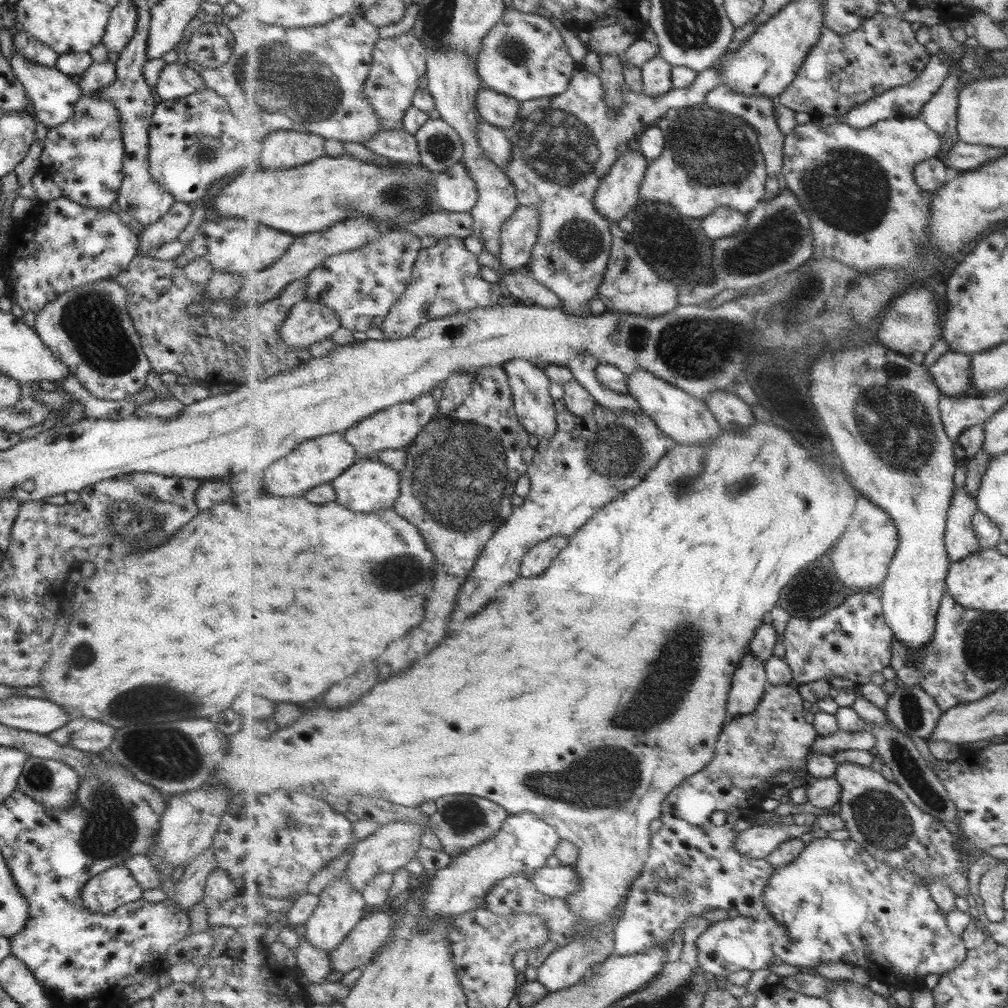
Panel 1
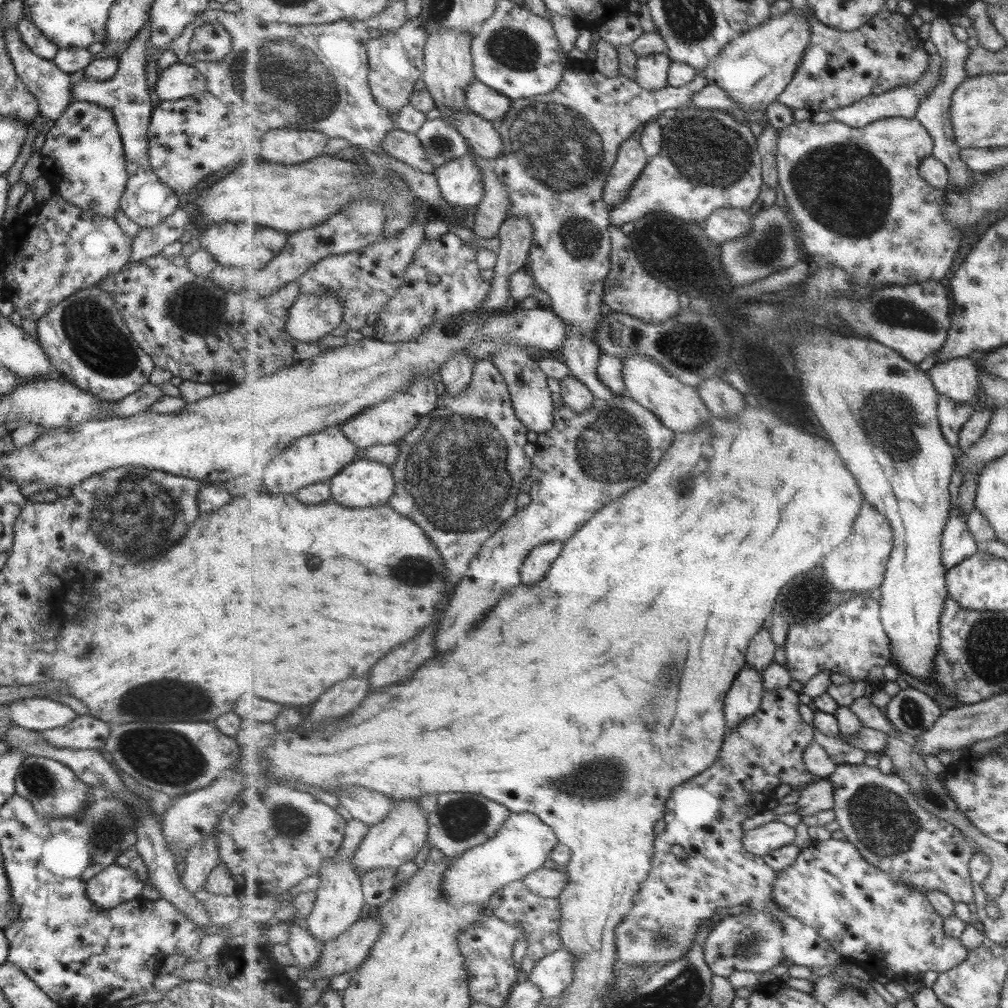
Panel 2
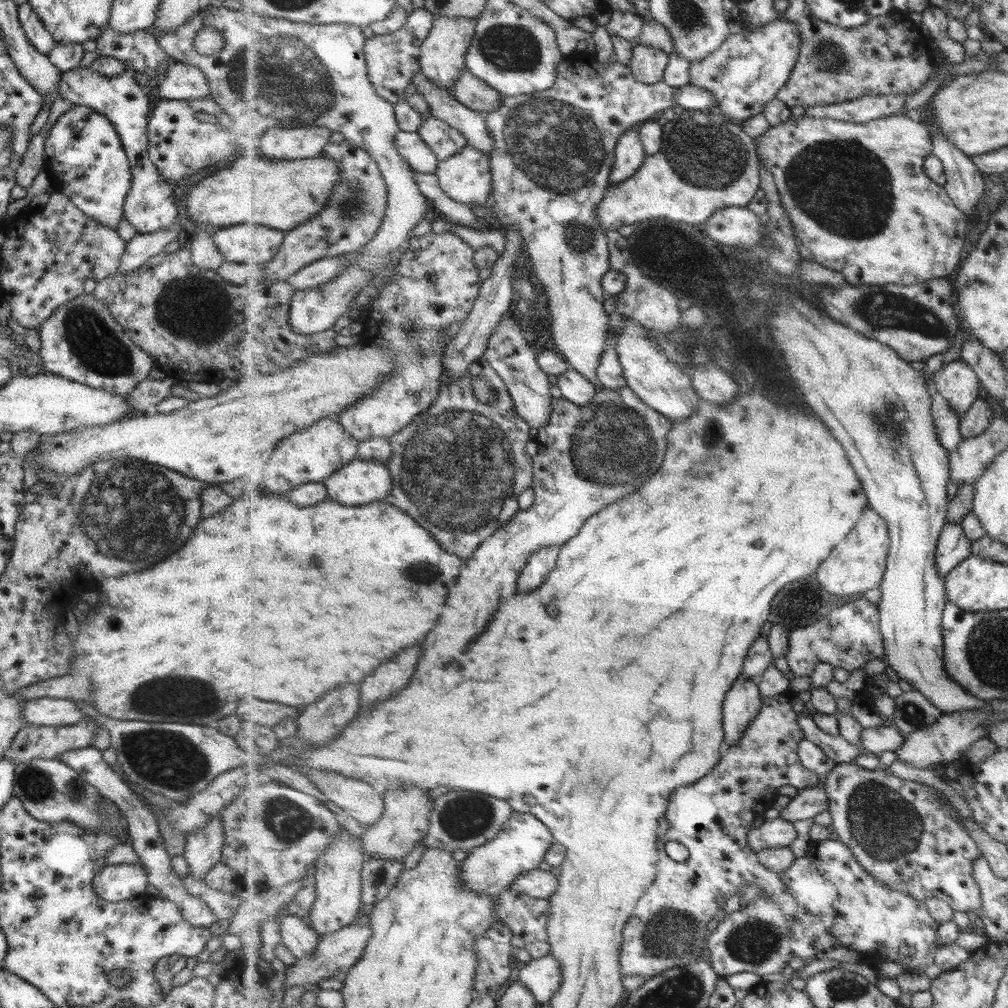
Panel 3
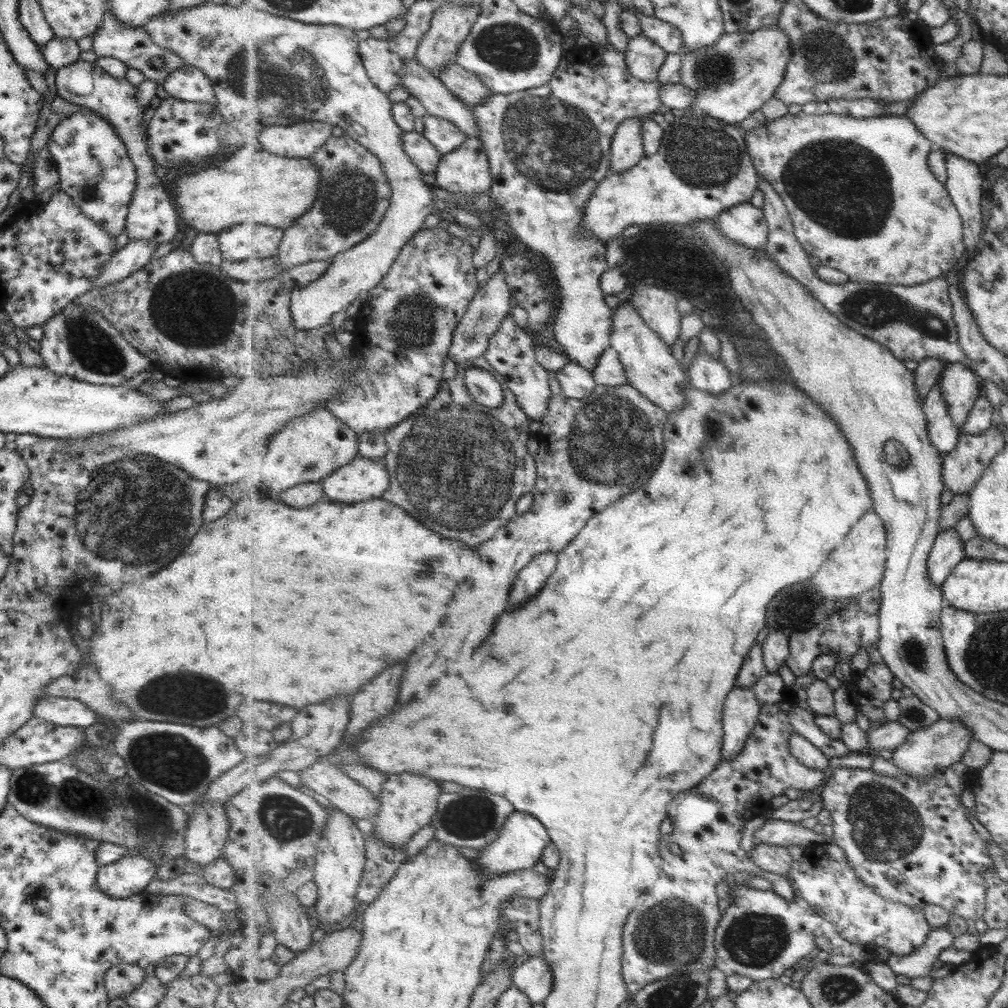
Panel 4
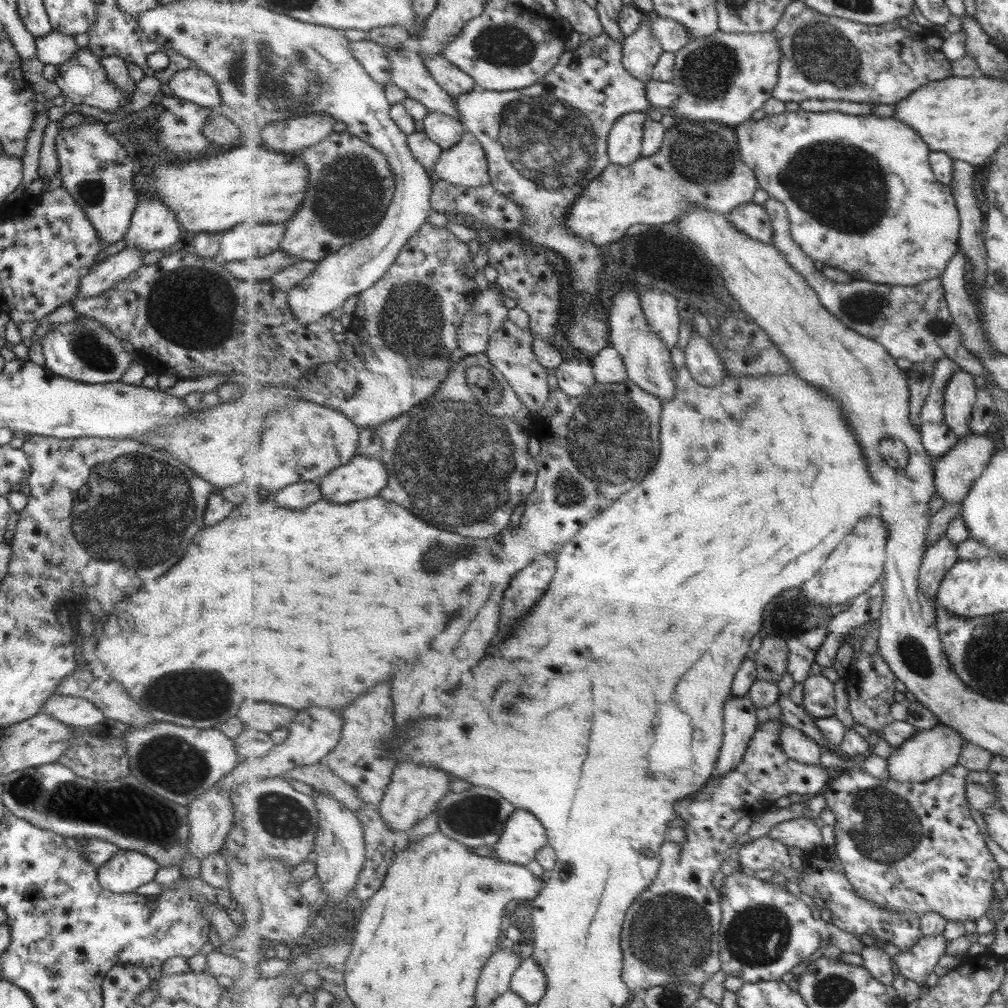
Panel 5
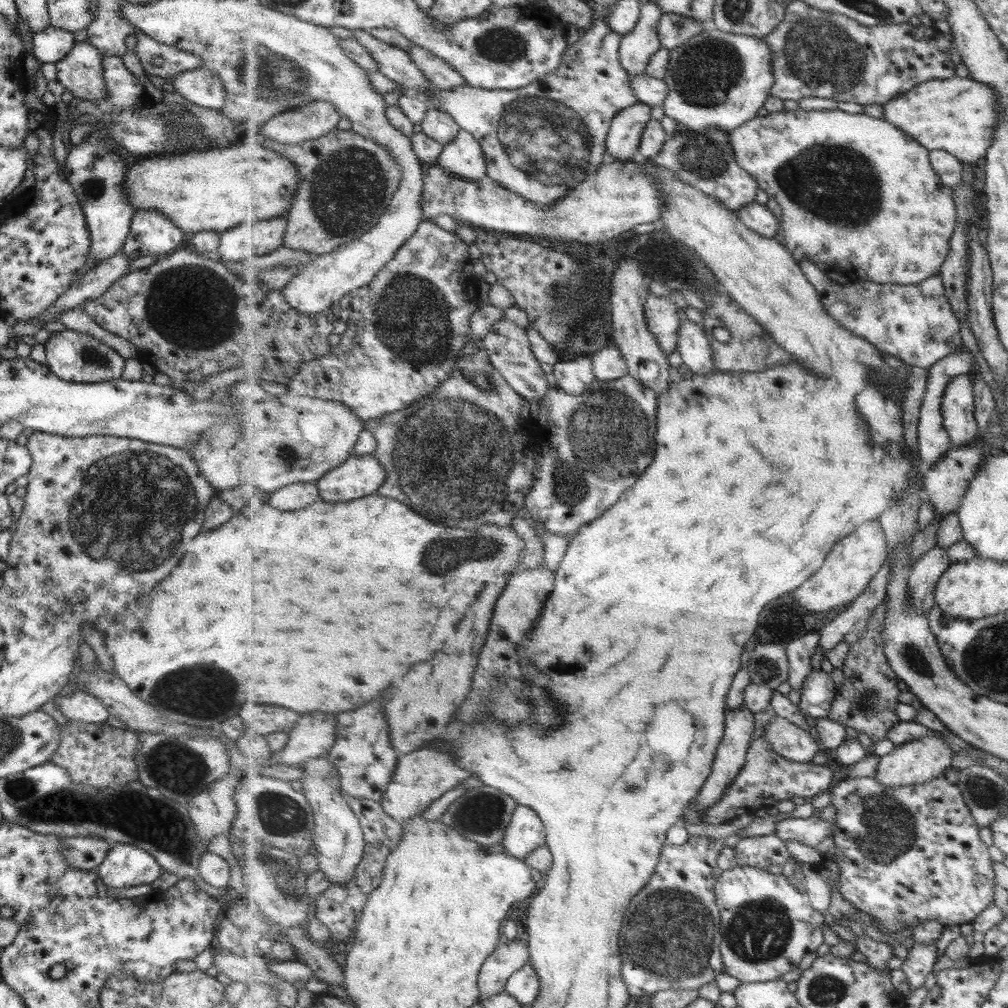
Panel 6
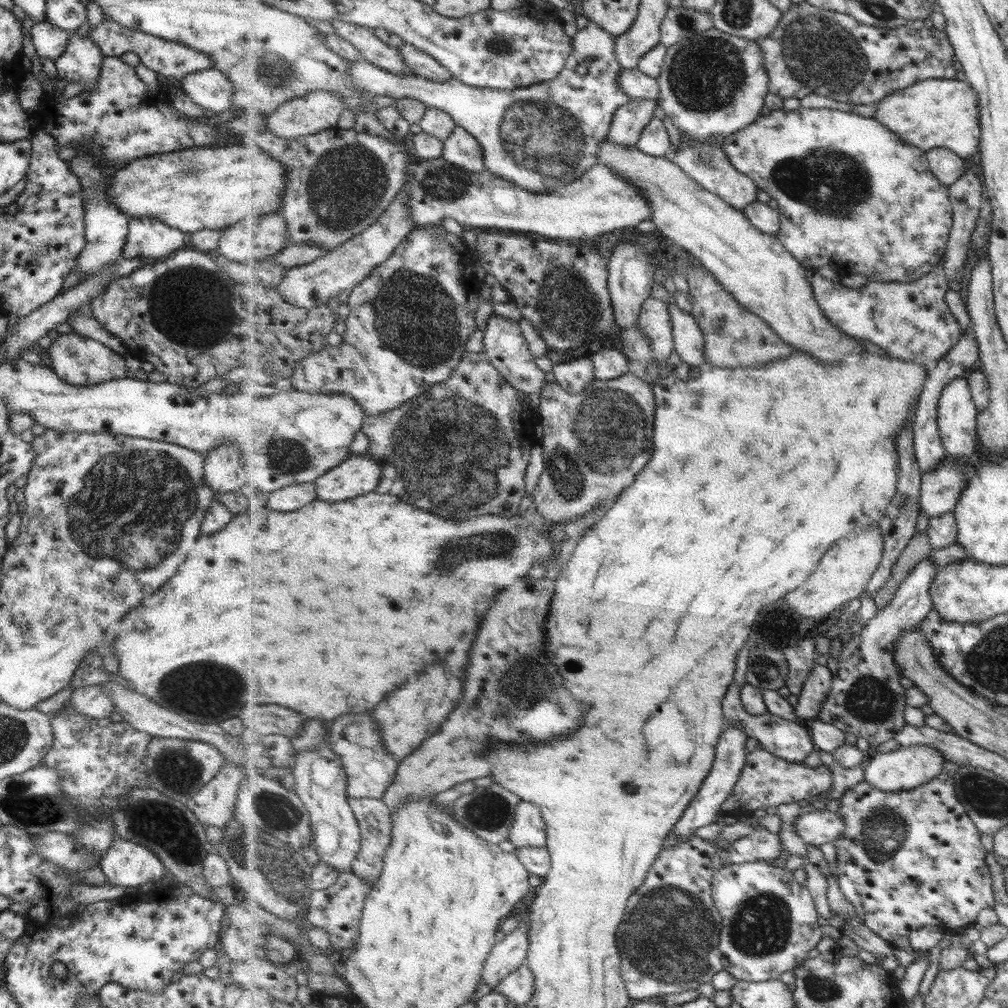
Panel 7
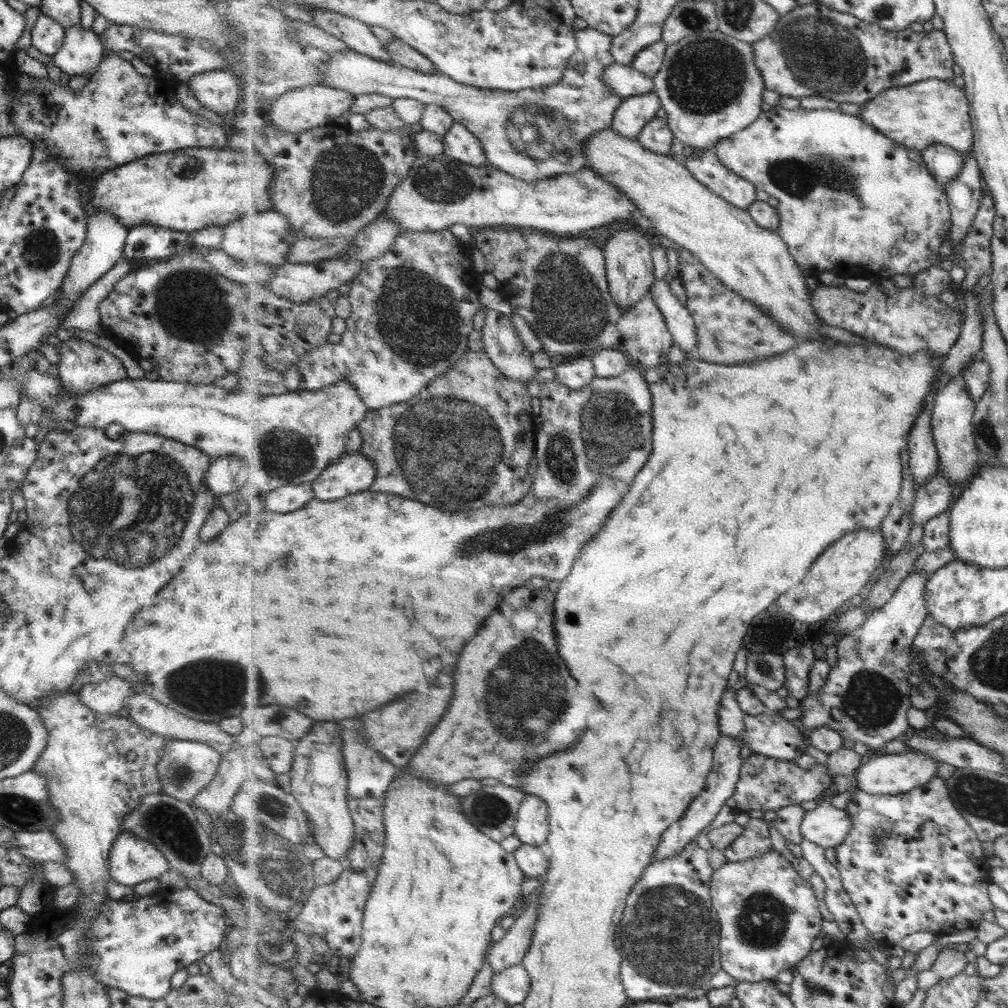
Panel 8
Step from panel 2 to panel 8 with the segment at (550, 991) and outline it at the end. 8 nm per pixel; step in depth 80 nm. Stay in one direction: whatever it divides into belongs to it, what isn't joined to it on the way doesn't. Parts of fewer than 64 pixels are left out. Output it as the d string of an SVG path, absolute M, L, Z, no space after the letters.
M511 966L494 974L490 988L491 995L504 1000L507 1006L523 1005L532 990L532 976L528 974L525 966Z

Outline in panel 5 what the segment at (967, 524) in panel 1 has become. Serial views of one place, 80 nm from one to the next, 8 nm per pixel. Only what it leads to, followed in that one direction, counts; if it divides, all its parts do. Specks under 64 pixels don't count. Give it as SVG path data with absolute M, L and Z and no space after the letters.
M943 535L925 551L919 573L921 590L937 600L943 579L959 560L958 545L947 535Z

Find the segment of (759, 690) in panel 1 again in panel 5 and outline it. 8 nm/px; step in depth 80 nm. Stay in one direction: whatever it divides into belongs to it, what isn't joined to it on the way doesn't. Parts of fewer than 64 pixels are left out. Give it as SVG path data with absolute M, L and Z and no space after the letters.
M749 694L733 697L724 706L724 744L720 752L718 770L711 778L735 770L743 762L749 743L759 726L757 707Z

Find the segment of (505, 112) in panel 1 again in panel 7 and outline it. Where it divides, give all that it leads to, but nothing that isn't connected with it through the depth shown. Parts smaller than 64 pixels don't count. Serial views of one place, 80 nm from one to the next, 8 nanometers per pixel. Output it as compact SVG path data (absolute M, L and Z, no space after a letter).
M406 43L399 47L403 60L419 76L424 76L435 82L443 82L453 77L453 73L447 70L436 58L415 46Z

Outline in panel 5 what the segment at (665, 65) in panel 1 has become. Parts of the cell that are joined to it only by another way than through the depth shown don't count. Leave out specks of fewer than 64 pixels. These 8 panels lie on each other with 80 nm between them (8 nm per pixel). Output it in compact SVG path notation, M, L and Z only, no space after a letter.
M655 11L644 14L644 20L637 33L626 37L623 42L622 62L635 78L647 81L653 78L654 68L665 50L655 39L651 29L651 19L654 19Z

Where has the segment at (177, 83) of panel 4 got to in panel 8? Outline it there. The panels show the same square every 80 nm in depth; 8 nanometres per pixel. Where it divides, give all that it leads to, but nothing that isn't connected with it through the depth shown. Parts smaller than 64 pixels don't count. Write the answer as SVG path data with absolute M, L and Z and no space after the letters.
M206 70L194 74L186 84L202 107L228 119L241 100L238 79L229 70Z

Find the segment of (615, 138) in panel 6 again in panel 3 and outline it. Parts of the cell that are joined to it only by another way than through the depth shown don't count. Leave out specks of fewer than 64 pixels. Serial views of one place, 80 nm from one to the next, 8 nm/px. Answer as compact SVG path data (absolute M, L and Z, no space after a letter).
M630 128L623 134L616 146L615 162L613 165L610 182L621 182L631 178L644 163L647 151L641 140L639 129Z

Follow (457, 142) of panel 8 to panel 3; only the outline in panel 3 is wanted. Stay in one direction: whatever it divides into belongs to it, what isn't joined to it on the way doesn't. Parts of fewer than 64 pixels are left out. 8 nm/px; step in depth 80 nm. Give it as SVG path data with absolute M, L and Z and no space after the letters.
M471 146L438 164L436 175L441 188L457 202L484 206L492 194L489 154Z

